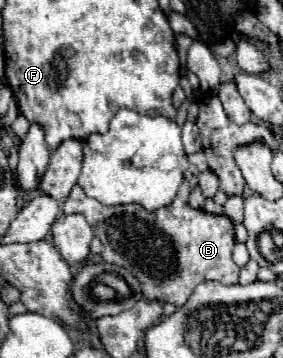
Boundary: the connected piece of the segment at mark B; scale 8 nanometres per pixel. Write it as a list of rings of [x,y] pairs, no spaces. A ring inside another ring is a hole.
[[[182,181],[176,199],[168,207],[160,207],[156,211],[146,211],[142,205],[136,205],[136,203],[130,203],[126,207],[124,205],[106,207],[106,205],[90,199],[76,185],[70,191],[70,197],[64,201],[62,209],[66,215],[68,213],[80,213],[88,219],[88,223],[94,229],[94,235],[100,237],[100,241],[104,243],[104,251],[102,251],[104,261],[126,267],[128,271],[132,271],[134,277],[140,281],[144,301],[160,301],[160,303],[172,303],[172,305],[180,307],[188,299],[188,293],[192,293],[192,289],[200,281],[214,279],[214,281],[220,281],[224,285],[232,285],[232,283],[238,283],[238,271],[240,271],[240,267],[232,261],[232,249],[236,245],[234,223],[226,215],[212,215],[212,213],[206,213],[202,209],[190,207],[188,195],[190,195],[190,183]],[[166,263],[172,265],[172,273],[162,273],[162,277],[158,277],[158,271]]]

